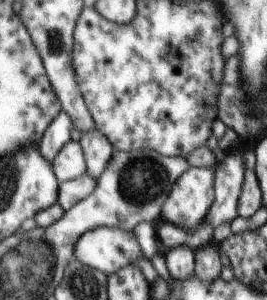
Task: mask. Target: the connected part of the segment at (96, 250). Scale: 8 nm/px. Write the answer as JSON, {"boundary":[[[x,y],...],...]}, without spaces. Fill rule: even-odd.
{"boundary":[[[99,227],[86,232],[75,245],[75,258],[85,266],[100,270],[104,275],[110,276],[118,273],[126,266],[134,266],[146,278],[149,284],[158,276],[151,261],[145,258],[140,244],[132,231],[121,230],[117,227]]]}

